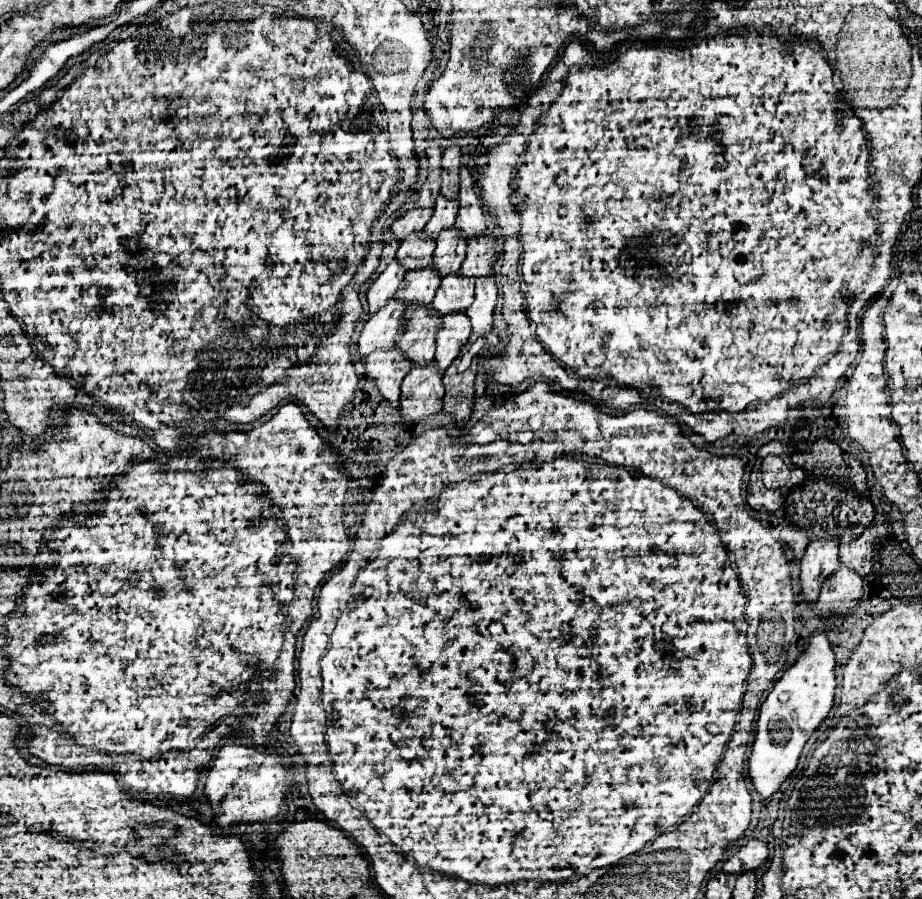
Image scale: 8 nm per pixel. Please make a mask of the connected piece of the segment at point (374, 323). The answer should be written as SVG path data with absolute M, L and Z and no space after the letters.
M391 299L387 307L375 313L361 331L361 337L357 341L357 355L365 359L375 349L391 349L403 321L403 313L405 303L399 299Z

